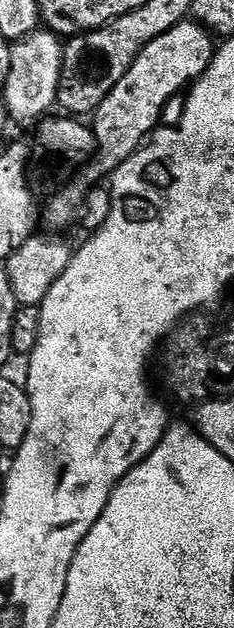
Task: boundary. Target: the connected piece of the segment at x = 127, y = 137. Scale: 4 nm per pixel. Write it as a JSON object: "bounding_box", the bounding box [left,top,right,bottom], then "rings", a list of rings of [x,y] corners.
{"bounding_box":[92,20,216,172],"rings":[[[193,20],[176,24],[164,32],[164,36],[156,36],[152,44],[142,49],[120,84],[112,88],[110,95],[92,115],[92,129],[98,141],[97,157],[93,159],[92,166],[113,172],[125,158],[142,149],[159,125],[158,117],[165,112],[170,98],[176,97],[178,90],[185,91],[201,78],[202,73],[210,67],[215,49],[216,42],[210,31]]]}

